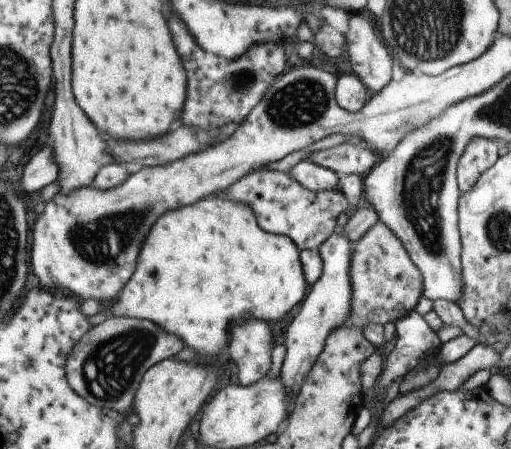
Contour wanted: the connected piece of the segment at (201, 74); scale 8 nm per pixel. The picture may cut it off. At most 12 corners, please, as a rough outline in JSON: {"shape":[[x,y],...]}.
{"shape":[[171,16],[187,74],[181,120],[241,123],[281,74],[279,45],[213,57]]}

